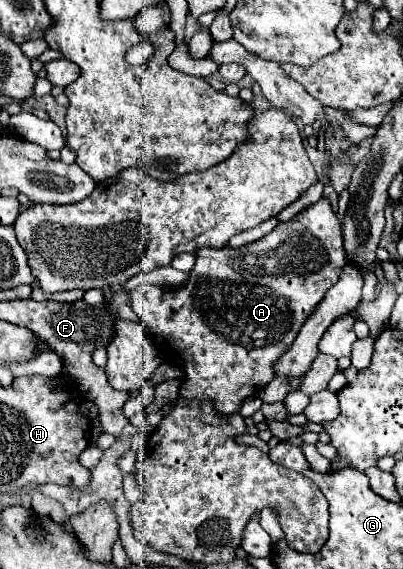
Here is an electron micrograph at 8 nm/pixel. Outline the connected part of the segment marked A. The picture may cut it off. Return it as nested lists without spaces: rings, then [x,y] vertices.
[[[321,198],[253,244],[241,248],[201,248],[195,256],[197,262],[185,286],[165,290],[153,284],[141,284],[131,292],[133,310],[153,334],[153,342],[163,360],[183,370],[181,394],[185,398],[209,398],[219,412],[235,414],[249,396],[255,396],[257,390],[265,388],[275,378],[275,362],[291,348],[299,328],[323,294],[337,284],[339,272],[347,262],[341,222],[329,202]]]

